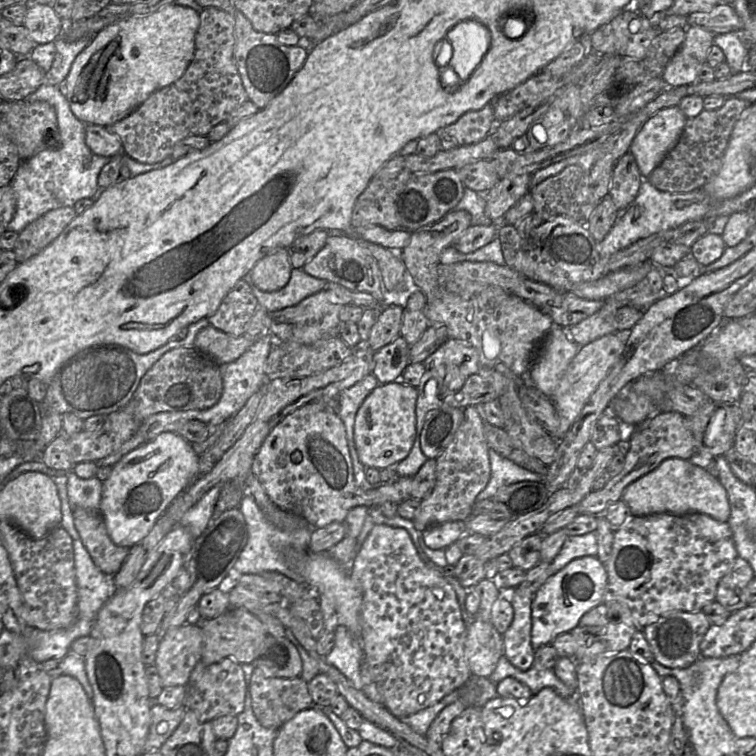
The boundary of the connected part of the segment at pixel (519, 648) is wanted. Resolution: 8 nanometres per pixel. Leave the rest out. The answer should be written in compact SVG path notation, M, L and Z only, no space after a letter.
M513 590L508 597L514 616L511 625L502 635L504 655L514 667L527 671L533 666L535 654L531 645L533 596Z

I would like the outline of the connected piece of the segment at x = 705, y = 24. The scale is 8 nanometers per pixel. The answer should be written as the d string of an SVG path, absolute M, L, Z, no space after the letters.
M720 2L709 12L692 13L687 19L689 26L701 26L714 34L740 31L743 27L734 8L724 2Z

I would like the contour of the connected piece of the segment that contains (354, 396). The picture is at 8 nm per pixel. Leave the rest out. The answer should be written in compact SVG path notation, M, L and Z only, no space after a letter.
M368 374L339 394L338 416L345 426L348 443L350 440L354 443L354 423L358 409L366 397L379 385L377 379L372 374Z

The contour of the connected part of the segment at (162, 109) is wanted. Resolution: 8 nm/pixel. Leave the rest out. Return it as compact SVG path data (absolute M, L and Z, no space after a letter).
M214 7L203 8L199 16L194 57L181 78L151 94L130 115L106 127L120 137L123 154L140 163L158 163L171 155L179 141L190 136L207 136L215 125L225 121L232 110L248 100L234 58L234 16Z

